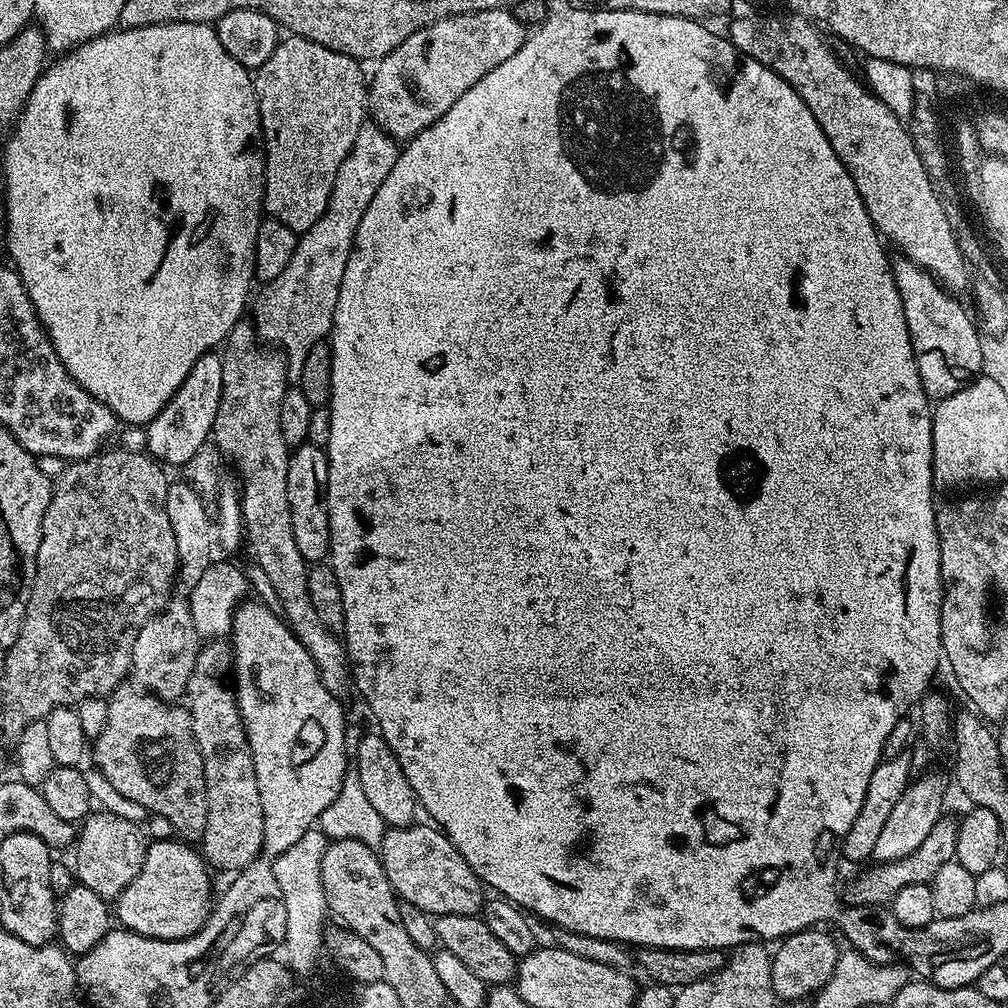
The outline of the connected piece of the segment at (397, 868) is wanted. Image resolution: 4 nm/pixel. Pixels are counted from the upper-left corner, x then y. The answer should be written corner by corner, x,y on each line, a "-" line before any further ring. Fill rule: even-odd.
417,822
409,828
388,828
378,851
386,878
390,878
390,886
400,900
418,906
418,910
433,918
448,914
480,916
483,913
486,903
484,881
470,870
466,858
458,854
450,838
431,823

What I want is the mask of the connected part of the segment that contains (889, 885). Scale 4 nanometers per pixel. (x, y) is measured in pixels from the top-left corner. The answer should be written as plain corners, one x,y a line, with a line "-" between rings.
951,815
941,816
938,822
934,822
934,830
930,830
930,835
914,850
914,854
906,854
906,858
901,860
885,860
877,863
876,868
869,872
860,872
848,884
848,889
842,892
843,899
849,905
858,907
874,907
876,905
891,905
894,894
902,890
902,886
918,886
919,884
931,884
934,874
946,866
946,862
956,859
956,843
958,842
958,823
951,820

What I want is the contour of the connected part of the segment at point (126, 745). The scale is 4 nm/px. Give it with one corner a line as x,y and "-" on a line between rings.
128,687
117,688
108,700
106,730
102,730
92,750
94,766
102,774
106,774
106,779
118,789
122,798
130,798
146,806
146,810
153,816
170,818
179,839
185,842
203,841
208,813
204,759
198,750
187,707
176,702
159,700
157,696
145,694
139,687

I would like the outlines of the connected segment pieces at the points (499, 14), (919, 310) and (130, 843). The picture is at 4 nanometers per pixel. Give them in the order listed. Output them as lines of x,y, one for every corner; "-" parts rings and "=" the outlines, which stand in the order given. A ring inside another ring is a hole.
509,9
482,10
480,13
466,13
461,16
450,16
435,21
428,28
420,29
406,38
397,49
386,53
384,58
375,65
376,81
370,84
370,104
374,109
375,119
380,128
397,142
407,142
429,128
470,86
474,86
490,70
502,66
506,58
514,58
526,39
524,24
515,16
516,12
=
896,258
892,260
892,273
898,286
898,298
902,298
902,310
906,314
906,326
910,330
924,392
933,401
942,401
981,375
982,336
977,321
973,313
969,309
968,313
956,301
959,299
941,286
925,268
909,260
=
99,810
93,811
79,825
74,851
74,876
79,883
90,886
94,894
109,902
138,878
138,870
142,870
142,862
146,862
146,850
150,843
145,829
134,822
126,822
126,818
118,818
118,814
110,814

